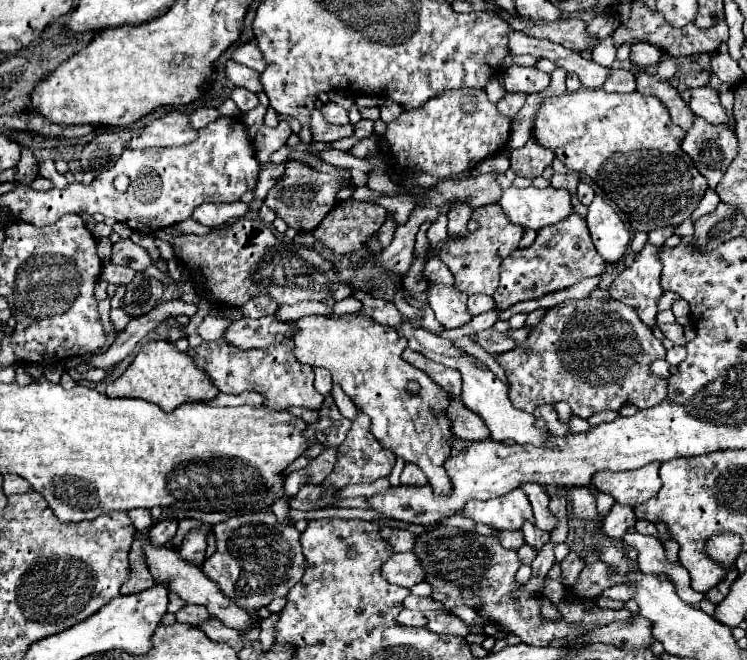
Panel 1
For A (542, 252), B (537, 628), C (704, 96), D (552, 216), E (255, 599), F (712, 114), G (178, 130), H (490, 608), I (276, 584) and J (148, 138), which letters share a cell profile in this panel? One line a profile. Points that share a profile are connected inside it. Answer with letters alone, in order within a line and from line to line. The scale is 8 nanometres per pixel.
A
B H
C F
D
E I
G J

